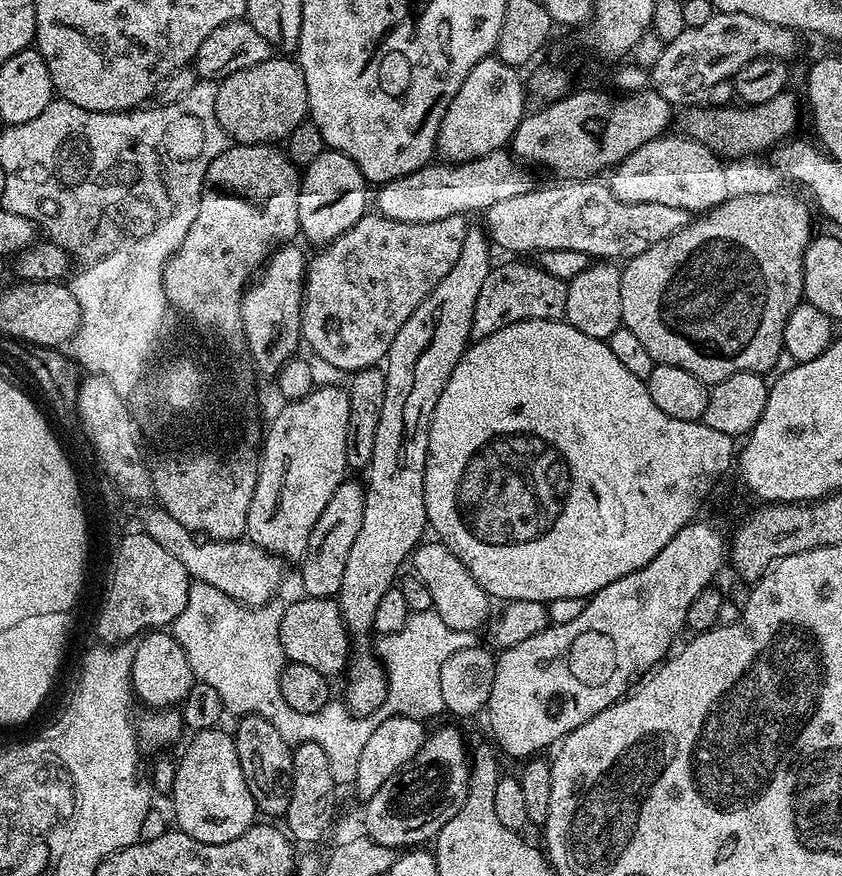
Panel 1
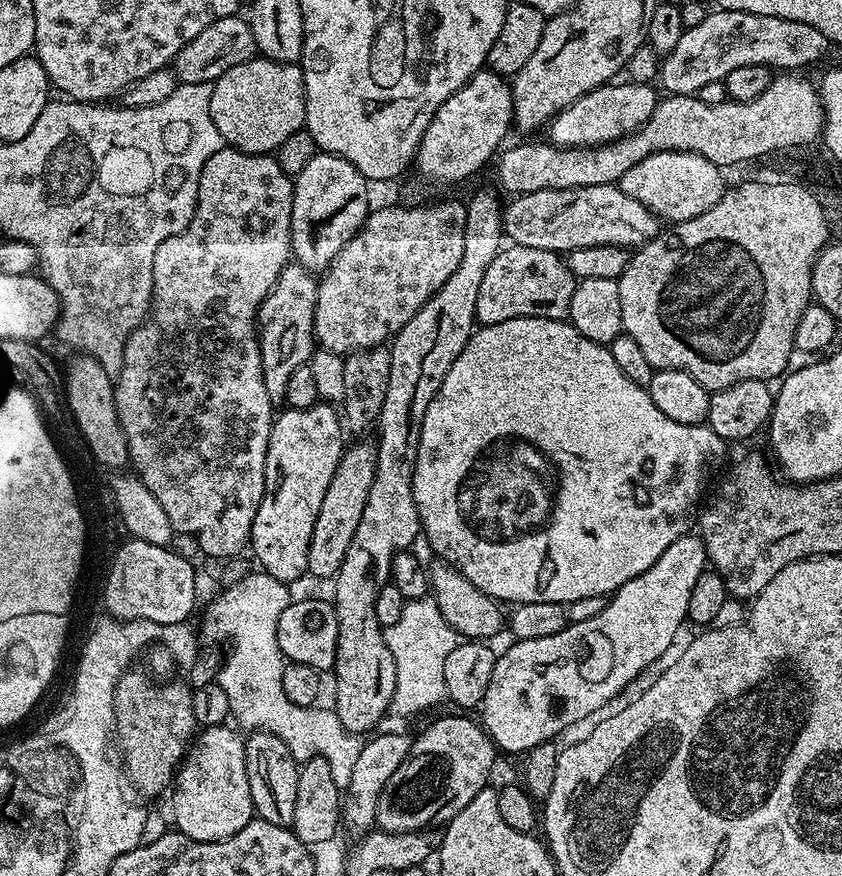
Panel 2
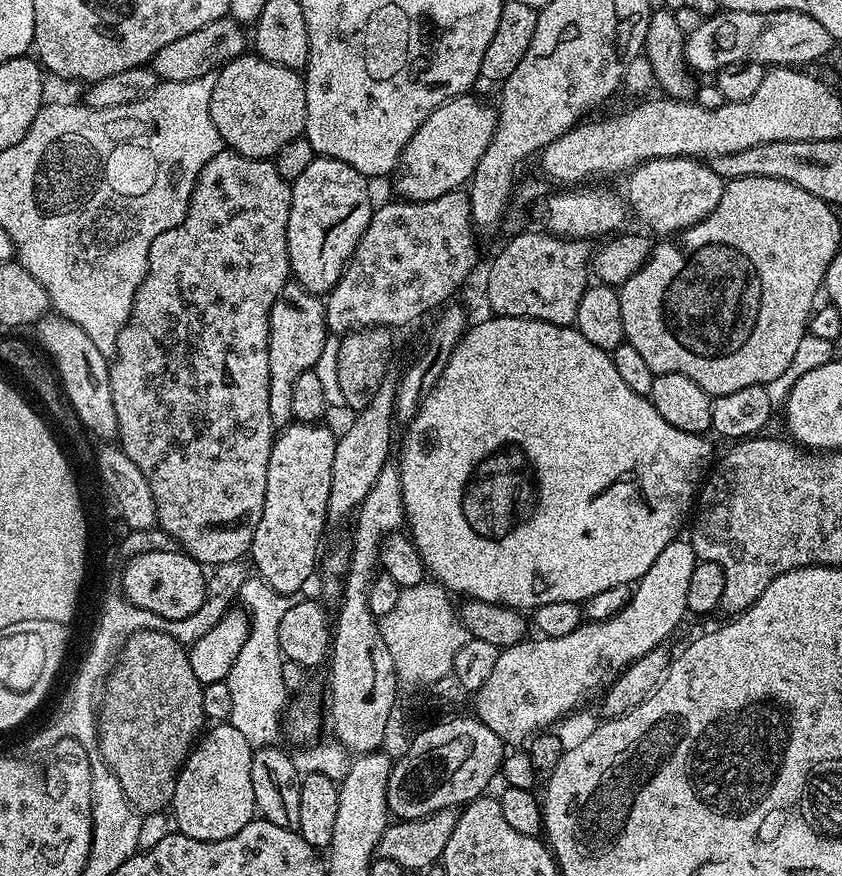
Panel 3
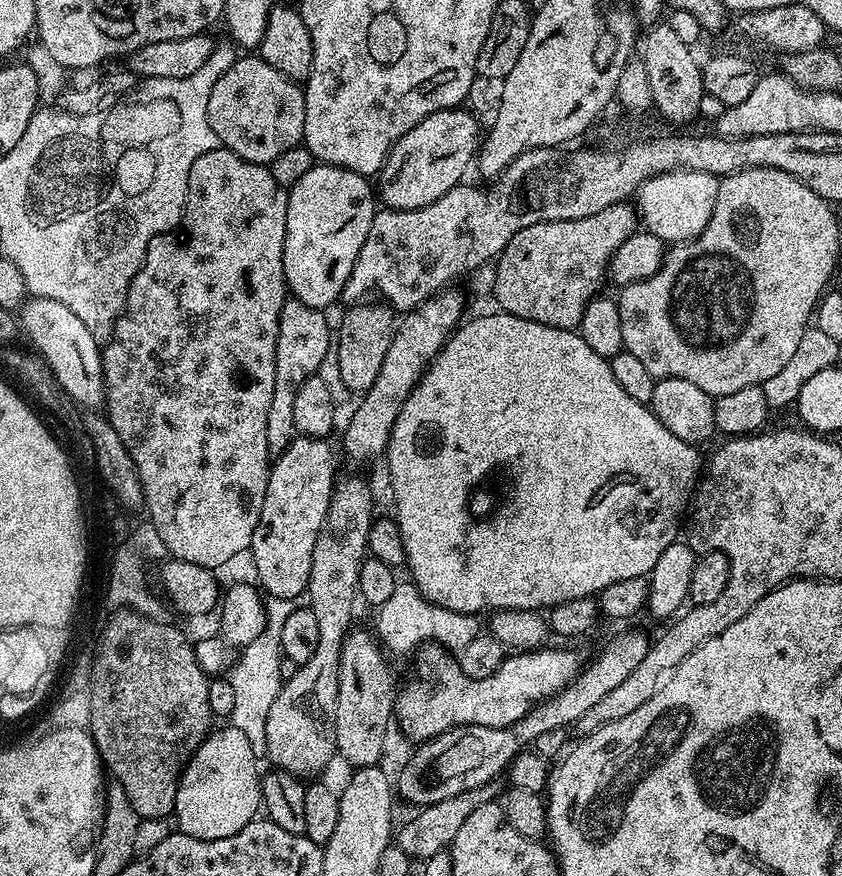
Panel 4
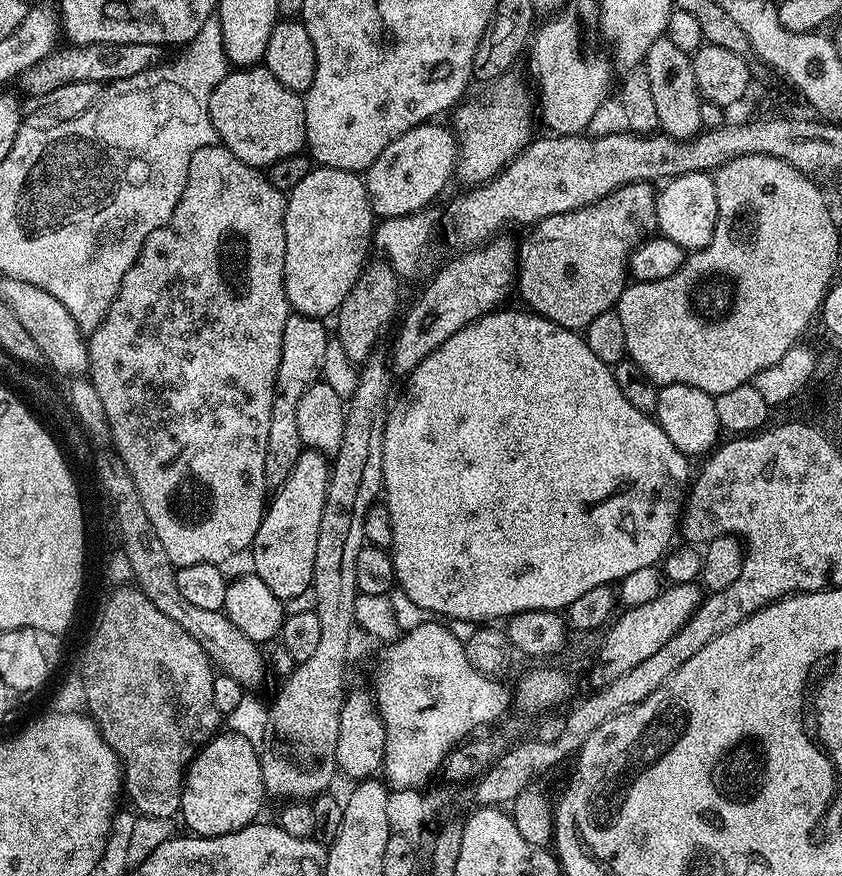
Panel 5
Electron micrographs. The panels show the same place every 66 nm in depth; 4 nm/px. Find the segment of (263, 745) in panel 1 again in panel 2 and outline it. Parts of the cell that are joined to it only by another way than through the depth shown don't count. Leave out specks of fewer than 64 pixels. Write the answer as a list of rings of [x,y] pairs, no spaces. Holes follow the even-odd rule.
[[[253,731],[245,739],[246,778],[250,778],[250,798],[252,811],[274,826],[291,828],[294,822],[294,801],[298,798],[298,774],[300,764],[290,754],[286,742],[269,732]]]

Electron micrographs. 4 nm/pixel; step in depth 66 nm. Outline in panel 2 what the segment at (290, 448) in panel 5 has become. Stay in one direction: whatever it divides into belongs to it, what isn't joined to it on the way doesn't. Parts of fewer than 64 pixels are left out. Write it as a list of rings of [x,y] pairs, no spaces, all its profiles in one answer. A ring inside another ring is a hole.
[[[289,262],[282,274],[278,274],[278,282],[274,282],[270,294],[266,294],[262,302],[260,313],[256,315],[262,354],[262,382],[266,382],[266,394],[270,394],[273,402],[284,400],[286,382],[290,382],[294,370],[309,363],[312,353],[317,351],[314,330],[317,283],[317,277],[309,268]]]

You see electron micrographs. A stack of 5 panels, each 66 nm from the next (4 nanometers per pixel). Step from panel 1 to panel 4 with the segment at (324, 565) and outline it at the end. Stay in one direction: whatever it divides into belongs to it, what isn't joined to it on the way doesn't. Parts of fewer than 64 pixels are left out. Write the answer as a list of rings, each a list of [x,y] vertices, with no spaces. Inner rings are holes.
[[[449,286],[412,311],[403,313],[374,386],[370,386],[370,390],[359,397],[360,405],[353,410],[348,420],[348,429],[344,432],[344,452],[350,459],[376,460],[387,453],[392,427],[406,398],[412,393],[412,387],[424,375],[425,368],[434,357],[442,351],[457,325],[465,319],[464,296],[456,290]]]

